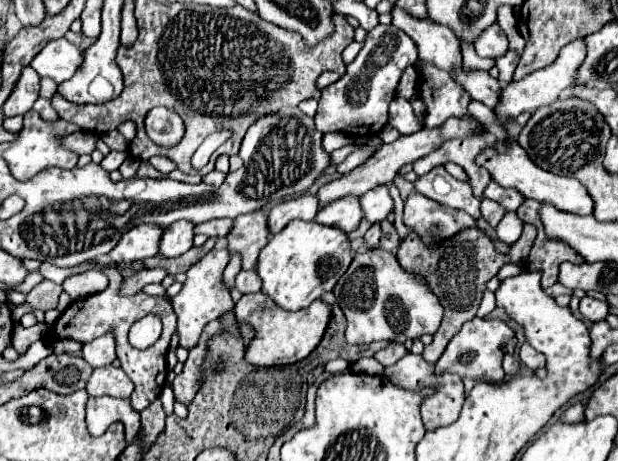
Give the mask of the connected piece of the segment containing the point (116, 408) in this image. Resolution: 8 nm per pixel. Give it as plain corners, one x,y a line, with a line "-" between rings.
90,397
86,403
86,423
88,431
94,437
106,433
112,423
124,423
126,427
126,441
128,445
134,441
140,429
140,415
132,411
128,399
114,399
114,397

